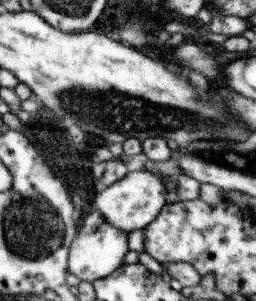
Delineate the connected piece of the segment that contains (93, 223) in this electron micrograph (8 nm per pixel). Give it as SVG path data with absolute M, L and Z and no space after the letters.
M97 209L91 210L79 222L77 235L69 245L67 271L79 278L80 281L93 283L97 279L103 279L103 277L111 275L115 269L123 265L125 255L129 251L127 241L129 241L129 236L125 231L109 225Z

